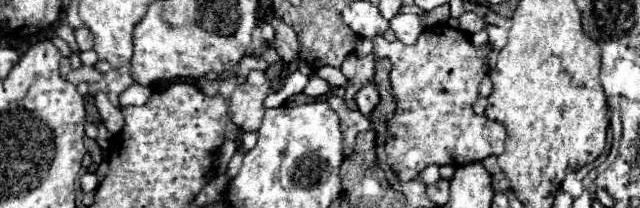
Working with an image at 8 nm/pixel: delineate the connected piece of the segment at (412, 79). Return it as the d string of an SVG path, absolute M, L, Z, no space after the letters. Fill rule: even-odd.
M436 26L424 30L418 36L416 44L412 46L406 46L398 40L386 42L382 36L376 36L372 42L374 42L376 60L390 58L392 62L390 84L396 96L396 114L388 120L386 152L388 152L388 164L392 166L392 170L398 174L400 180L416 178L428 164L460 166L460 164L484 160L488 156L498 156L504 152L506 128L500 122L474 114L472 110L474 102L480 96L478 94L480 80L486 76L484 72L486 48L474 48L470 38L462 30L450 26Z

